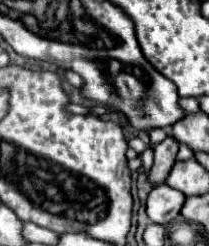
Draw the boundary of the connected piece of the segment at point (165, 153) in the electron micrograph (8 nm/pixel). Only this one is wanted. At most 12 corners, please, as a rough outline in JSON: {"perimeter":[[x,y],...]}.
{"perimeter":[[173,136],[153,146],[153,184],[165,182],[175,164],[179,142]]}

